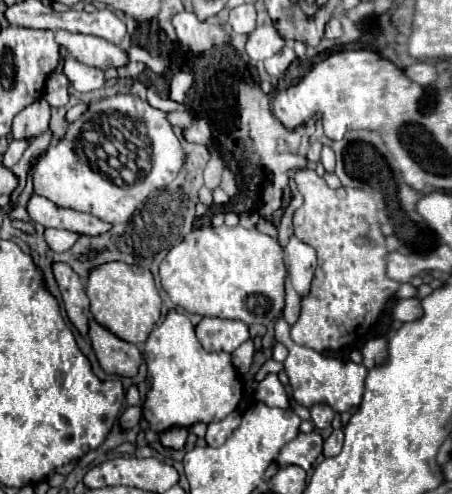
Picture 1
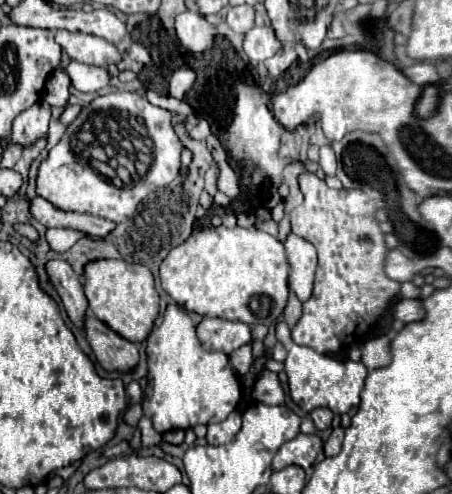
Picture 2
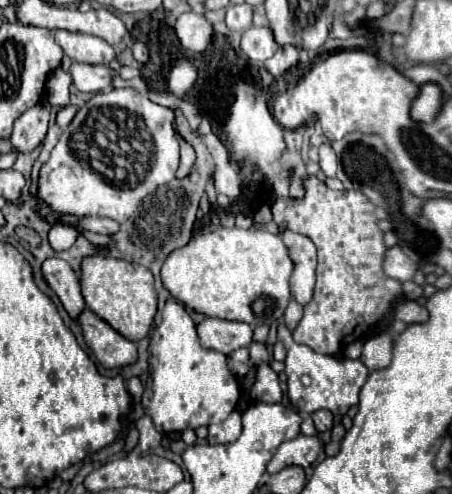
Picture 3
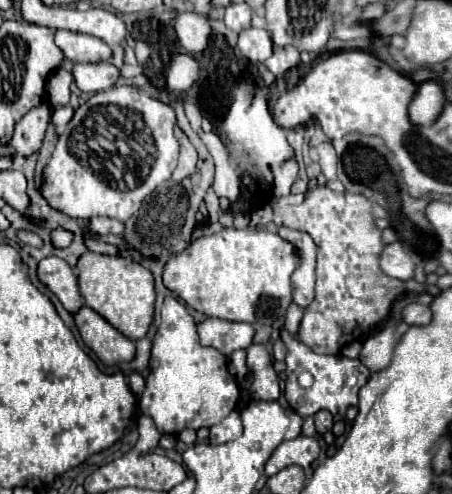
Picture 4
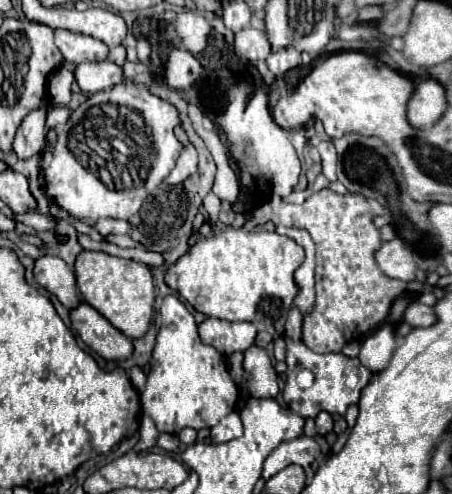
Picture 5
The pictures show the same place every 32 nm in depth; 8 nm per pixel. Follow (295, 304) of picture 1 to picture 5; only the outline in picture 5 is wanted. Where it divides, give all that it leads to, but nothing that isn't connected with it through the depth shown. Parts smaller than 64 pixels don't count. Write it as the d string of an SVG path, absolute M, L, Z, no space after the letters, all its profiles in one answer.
M294 306L290 312L288 312L288 320L286 320L286 332L284 332L290 340L294 342L300 342L302 340L302 314L300 310Z

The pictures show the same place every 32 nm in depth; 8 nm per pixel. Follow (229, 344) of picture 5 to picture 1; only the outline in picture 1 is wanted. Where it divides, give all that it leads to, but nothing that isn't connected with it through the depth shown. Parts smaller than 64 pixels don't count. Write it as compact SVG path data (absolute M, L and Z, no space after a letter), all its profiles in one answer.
M202 318L196 326L196 336L208 352L234 352L240 344L250 340L248 326L240 320L224 318Z

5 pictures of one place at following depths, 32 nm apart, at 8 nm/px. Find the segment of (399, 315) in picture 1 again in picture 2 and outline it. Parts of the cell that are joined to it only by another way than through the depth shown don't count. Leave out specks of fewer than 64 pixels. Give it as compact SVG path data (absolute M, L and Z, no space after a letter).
M400 300L394 308L394 316L400 318L404 324L424 320L424 308L420 300Z

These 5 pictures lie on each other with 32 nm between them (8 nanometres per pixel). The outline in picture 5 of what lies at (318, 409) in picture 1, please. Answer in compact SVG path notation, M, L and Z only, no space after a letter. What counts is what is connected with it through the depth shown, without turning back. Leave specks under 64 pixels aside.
M320 412L316 416L316 428L318 428L318 434L320 436L326 436L332 432L332 416L328 412Z

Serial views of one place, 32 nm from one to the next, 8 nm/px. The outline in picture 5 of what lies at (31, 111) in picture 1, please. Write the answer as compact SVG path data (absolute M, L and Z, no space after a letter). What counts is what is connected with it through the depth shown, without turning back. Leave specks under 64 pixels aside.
M34 110L20 124L14 138L14 152L18 154L20 160L32 158L42 150L46 136L44 118L46 118L46 110Z

